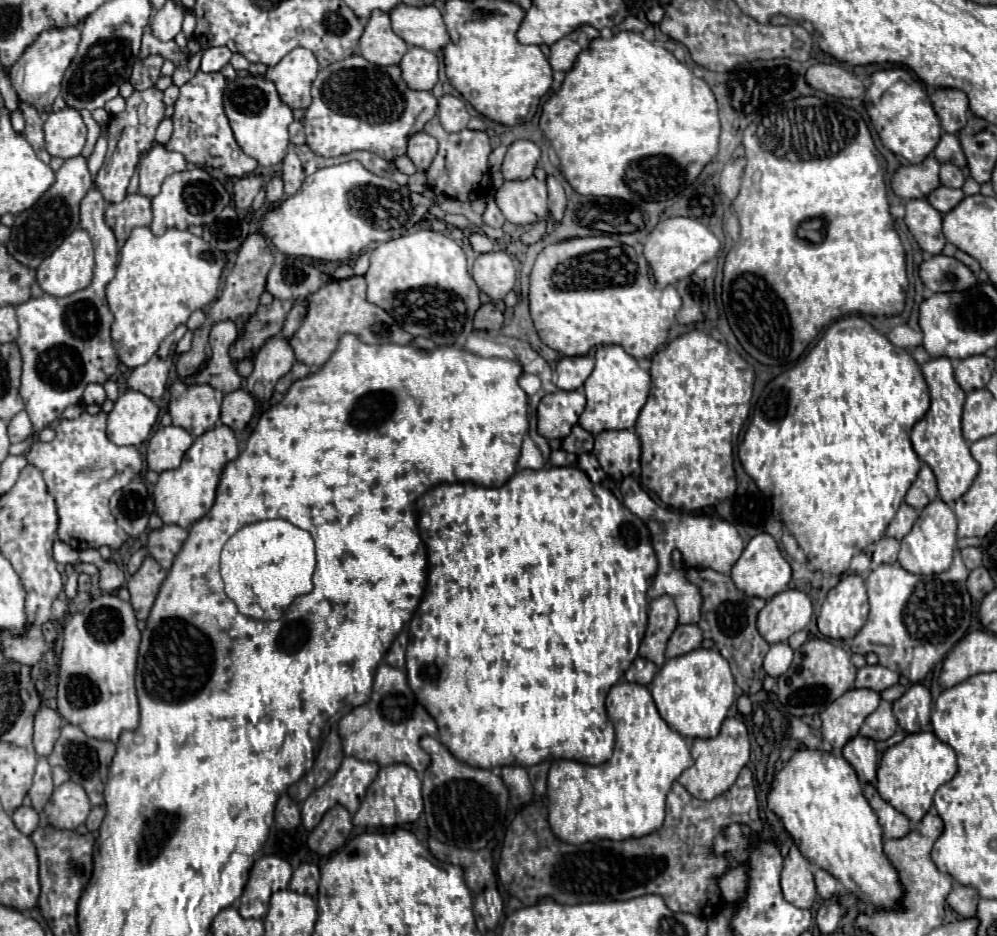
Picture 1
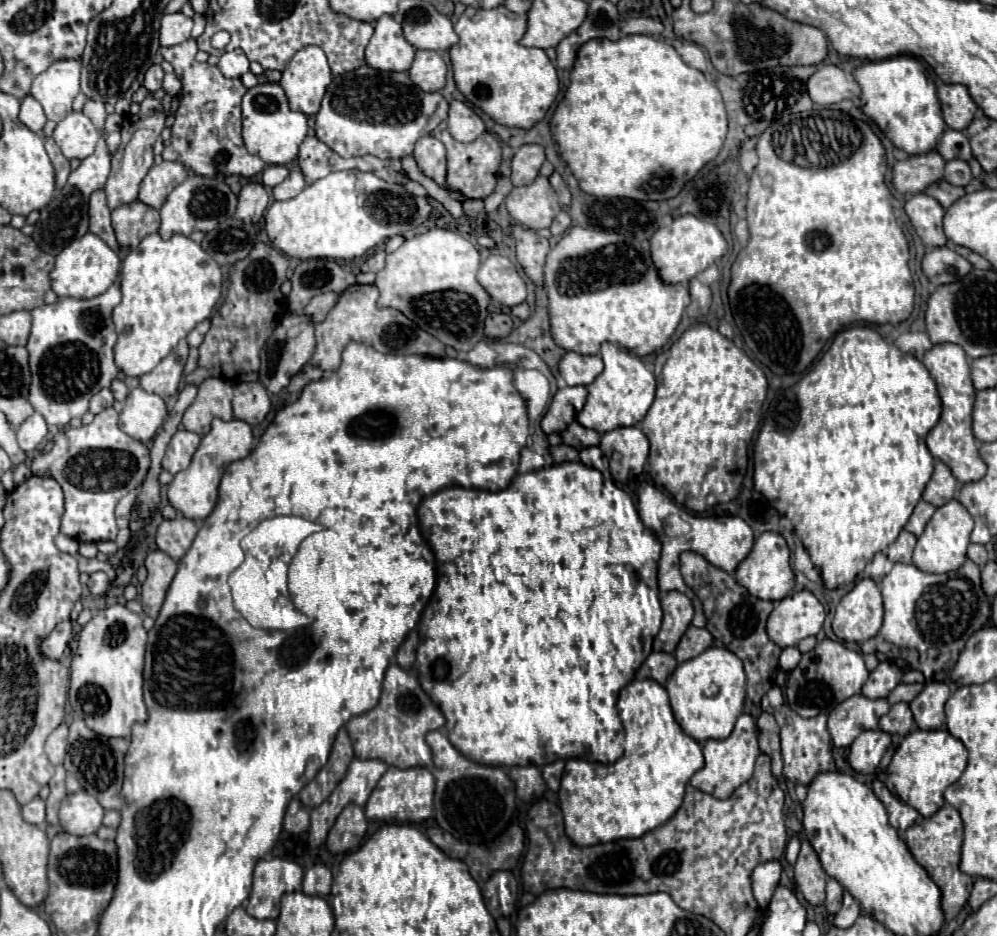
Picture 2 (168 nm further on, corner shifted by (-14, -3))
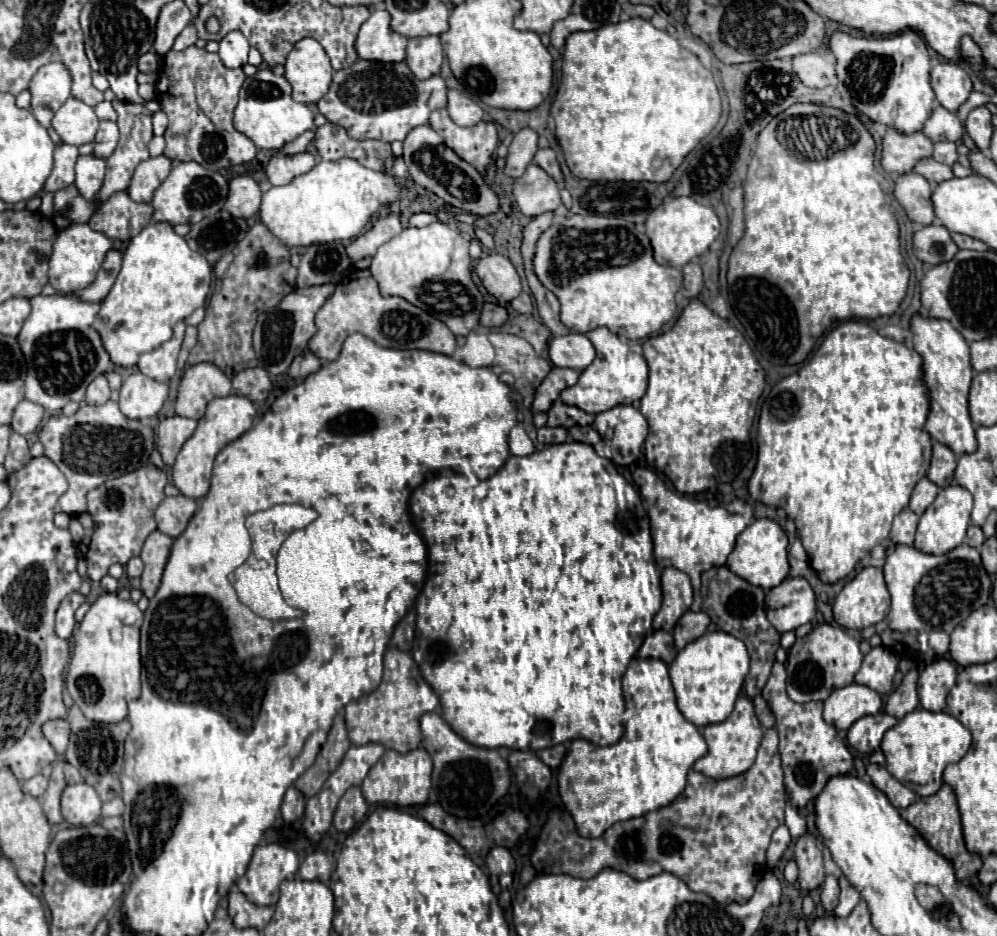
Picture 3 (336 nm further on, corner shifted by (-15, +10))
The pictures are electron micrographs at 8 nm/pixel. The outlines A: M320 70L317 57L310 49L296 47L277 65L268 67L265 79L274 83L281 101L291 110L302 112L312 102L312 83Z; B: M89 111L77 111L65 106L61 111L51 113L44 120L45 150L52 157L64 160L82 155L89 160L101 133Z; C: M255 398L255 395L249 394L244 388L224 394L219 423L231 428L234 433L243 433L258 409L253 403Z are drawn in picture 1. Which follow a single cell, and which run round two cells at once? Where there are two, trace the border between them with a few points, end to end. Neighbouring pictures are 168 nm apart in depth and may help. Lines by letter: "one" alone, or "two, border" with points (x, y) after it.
A: one
B: two, border (80, 111), (80, 116), (86, 130), (85, 142), (81, 153)
C: one

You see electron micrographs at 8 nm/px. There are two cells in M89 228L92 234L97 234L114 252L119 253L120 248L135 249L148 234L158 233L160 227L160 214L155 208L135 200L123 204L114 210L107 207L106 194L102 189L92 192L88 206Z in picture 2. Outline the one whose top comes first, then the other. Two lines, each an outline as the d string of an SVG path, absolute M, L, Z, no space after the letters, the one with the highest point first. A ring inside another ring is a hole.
M102 189L92 192L88 206L88 231L97 234L114 252L119 253L120 247L113 230L111 212L112 210L107 207L105 192Z
M137 199L112 210L111 222L119 247L135 249L148 234L158 233L160 214Z

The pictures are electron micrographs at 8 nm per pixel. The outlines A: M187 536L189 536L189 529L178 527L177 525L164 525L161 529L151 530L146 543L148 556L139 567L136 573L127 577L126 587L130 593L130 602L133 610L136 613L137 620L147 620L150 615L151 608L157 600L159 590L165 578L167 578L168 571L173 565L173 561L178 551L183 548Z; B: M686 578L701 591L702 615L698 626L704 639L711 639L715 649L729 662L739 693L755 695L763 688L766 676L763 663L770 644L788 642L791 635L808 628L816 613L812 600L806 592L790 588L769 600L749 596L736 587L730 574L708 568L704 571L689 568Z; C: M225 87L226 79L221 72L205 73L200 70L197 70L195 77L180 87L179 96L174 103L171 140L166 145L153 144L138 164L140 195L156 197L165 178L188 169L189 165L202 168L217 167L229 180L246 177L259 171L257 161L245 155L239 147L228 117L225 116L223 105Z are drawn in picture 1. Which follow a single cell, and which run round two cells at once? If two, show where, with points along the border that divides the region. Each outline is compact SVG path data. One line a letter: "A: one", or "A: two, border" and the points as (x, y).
A: two, border (148, 556), (150, 555), (167, 572)
B: two, border (766, 600), (765, 604), (758, 611), (756, 629), (769, 644)
C: two, border (164, 146), (180, 152), (189, 164)

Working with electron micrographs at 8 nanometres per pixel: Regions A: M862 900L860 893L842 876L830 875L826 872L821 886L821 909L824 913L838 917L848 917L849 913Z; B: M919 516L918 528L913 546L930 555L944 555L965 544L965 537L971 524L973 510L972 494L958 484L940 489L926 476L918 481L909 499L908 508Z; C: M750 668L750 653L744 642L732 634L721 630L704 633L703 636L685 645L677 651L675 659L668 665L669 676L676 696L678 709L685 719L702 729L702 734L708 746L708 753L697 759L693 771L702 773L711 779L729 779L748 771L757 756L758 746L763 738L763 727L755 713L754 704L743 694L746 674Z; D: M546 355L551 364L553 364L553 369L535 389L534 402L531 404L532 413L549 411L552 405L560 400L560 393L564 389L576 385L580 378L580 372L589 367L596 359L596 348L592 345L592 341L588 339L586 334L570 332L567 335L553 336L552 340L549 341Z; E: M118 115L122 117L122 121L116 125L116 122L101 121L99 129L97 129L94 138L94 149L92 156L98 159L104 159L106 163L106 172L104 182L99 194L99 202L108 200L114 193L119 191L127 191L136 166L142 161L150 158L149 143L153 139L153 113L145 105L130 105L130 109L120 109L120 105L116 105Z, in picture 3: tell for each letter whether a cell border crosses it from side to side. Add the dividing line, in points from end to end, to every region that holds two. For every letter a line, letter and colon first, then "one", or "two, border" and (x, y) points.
A: two, border (839, 877), (838, 886), (840, 892), (837, 905), (832, 911), (833, 913)
B: two, border (940, 489), (935, 498), (919, 516)
C: two, border (743, 694), (735, 701), (731, 713), (724, 720), (708, 723), (702, 729)
D: two, border (553, 366), (575, 368), (579, 372)
E: two, border (117, 126), (118, 141), (111, 155), (105, 160)

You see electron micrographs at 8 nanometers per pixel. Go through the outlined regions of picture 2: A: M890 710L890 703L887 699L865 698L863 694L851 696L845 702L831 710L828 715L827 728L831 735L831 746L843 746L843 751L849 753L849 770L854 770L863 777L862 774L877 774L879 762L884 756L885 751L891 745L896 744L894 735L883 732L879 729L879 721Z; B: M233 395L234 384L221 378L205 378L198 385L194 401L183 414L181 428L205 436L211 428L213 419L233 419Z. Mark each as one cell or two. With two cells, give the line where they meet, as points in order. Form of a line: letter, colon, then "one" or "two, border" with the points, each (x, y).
A: two, border (878, 727), (865, 729), (846, 750)
B: one

